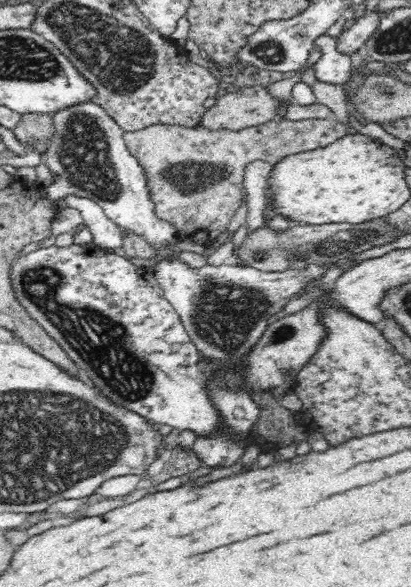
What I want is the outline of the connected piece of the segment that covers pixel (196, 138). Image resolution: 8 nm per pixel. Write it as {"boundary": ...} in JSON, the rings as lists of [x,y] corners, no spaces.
{"boundary":[[[327,117],[299,121],[279,119],[239,130],[212,129],[202,124],[196,127],[186,127],[157,123],[136,131],[127,131],[123,136],[129,153],[142,166],[155,216],[160,221],[165,221],[168,225],[175,227],[177,239],[182,243],[199,243],[209,246],[218,239],[218,236],[226,235],[232,217],[236,215],[236,211],[245,201],[243,173],[249,161],[262,160],[277,164],[290,155],[331,145],[337,139],[350,134],[348,129],[350,126],[346,122]]]}

